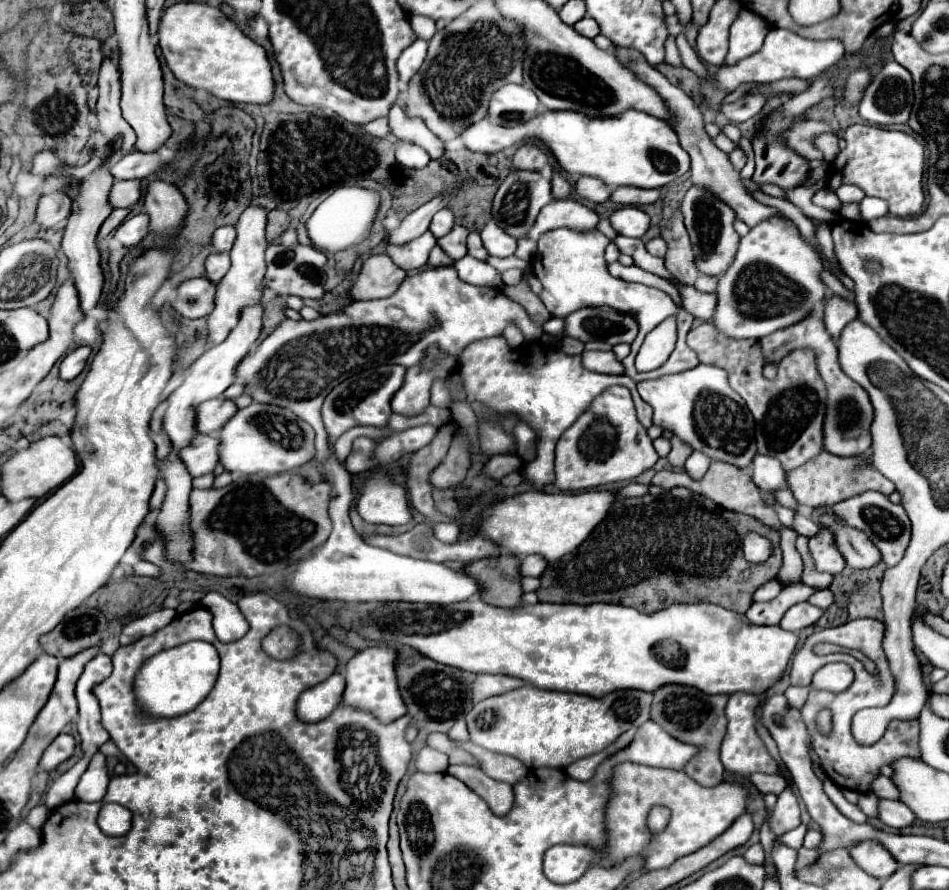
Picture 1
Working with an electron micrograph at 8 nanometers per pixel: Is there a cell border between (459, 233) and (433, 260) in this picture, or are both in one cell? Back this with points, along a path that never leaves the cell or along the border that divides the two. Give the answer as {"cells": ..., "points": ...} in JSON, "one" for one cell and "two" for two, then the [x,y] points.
{"cells":"two","points":[[437,244],[439,245],[439,248],[442,248],[442,251],[446,253],[448,257],[451,257],[451,260],[454,260],[455,262]]}

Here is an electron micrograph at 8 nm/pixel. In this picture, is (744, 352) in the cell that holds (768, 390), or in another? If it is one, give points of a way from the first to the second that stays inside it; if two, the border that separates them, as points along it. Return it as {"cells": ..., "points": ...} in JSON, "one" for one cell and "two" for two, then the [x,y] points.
{"cells":"one","points":[[763,383]]}

